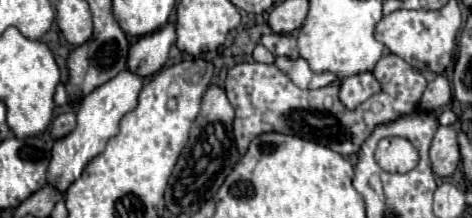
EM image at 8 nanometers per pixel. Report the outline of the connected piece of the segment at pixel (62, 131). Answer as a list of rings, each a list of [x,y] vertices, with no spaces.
[[[65,112],[65,114],[59,114],[53,124],[51,124],[51,136],[57,140],[57,138],[63,138],[67,136],[71,130],[75,128],[75,112]]]

